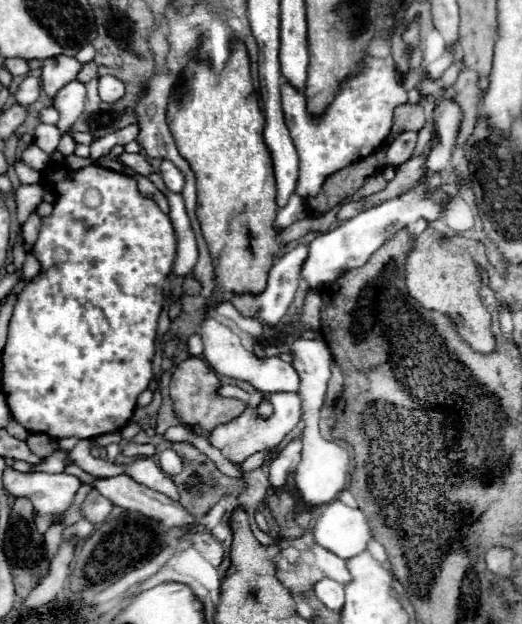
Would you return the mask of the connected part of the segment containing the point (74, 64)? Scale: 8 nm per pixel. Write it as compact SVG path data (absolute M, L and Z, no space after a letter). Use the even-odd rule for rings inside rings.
M54 56L42 62L42 86L44 86L44 92L50 96L50 100L56 96L56 92L62 86L76 80L80 68L82 68L82 62L70 56Z

